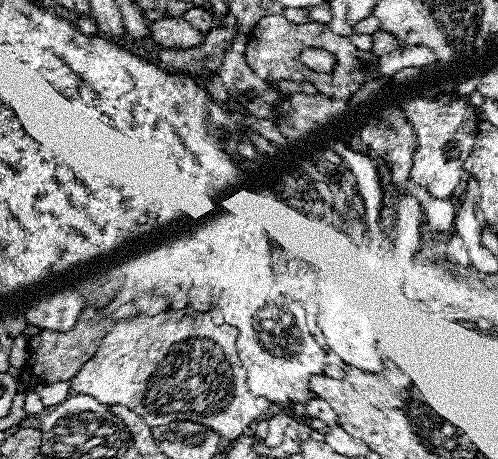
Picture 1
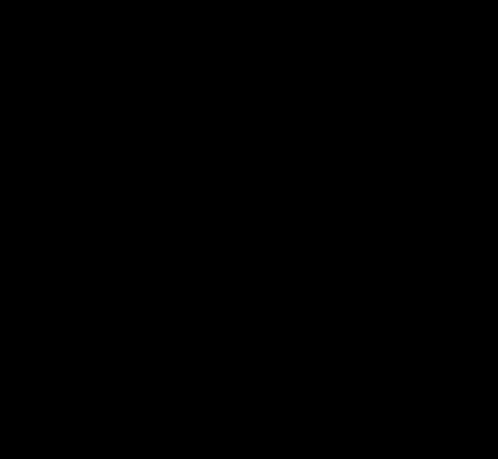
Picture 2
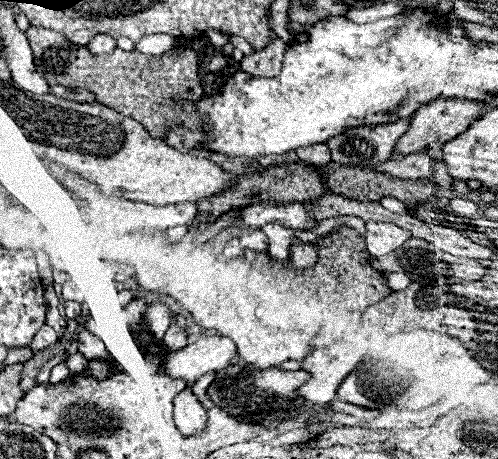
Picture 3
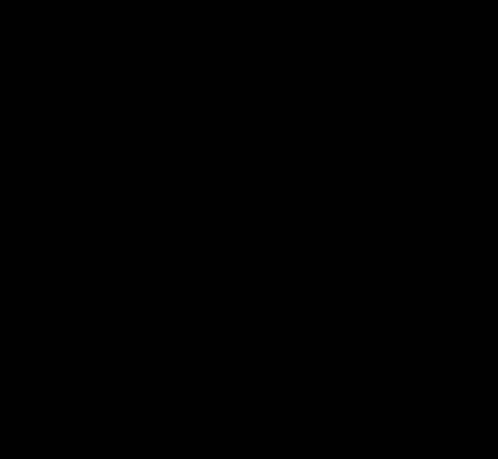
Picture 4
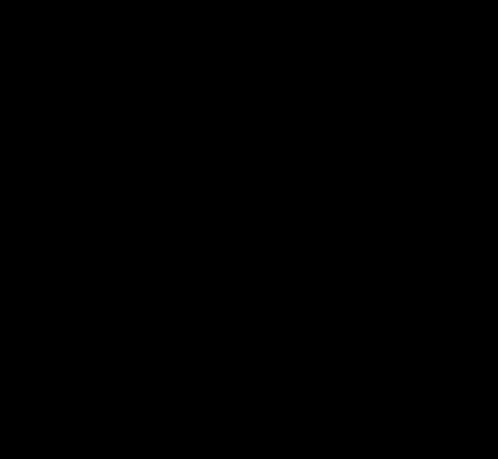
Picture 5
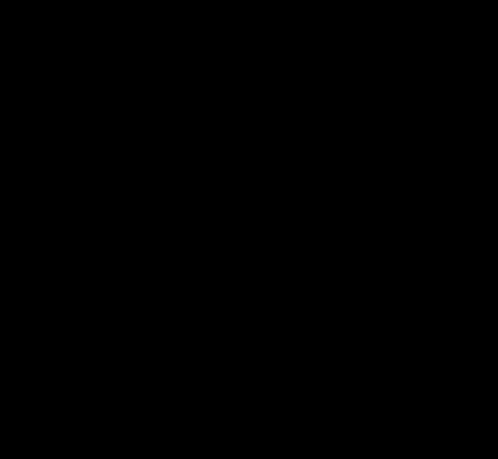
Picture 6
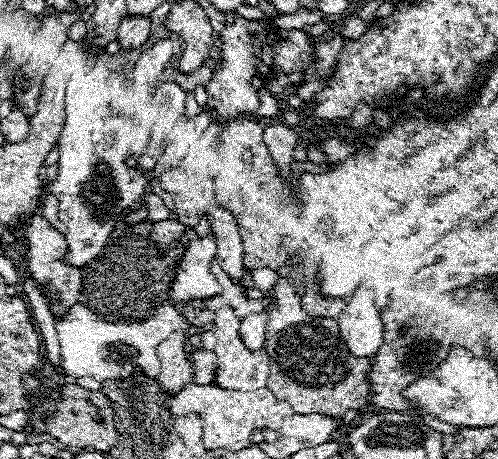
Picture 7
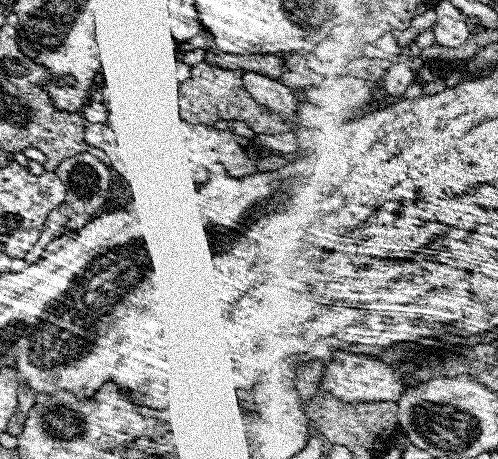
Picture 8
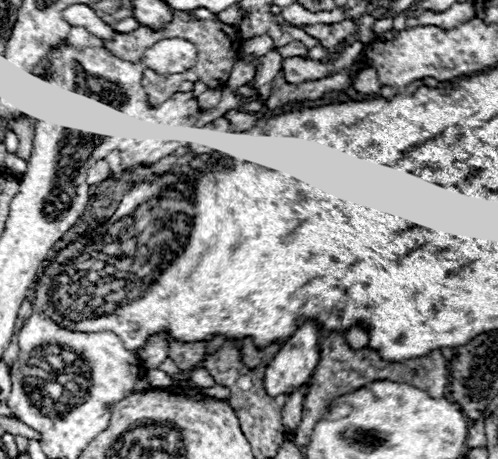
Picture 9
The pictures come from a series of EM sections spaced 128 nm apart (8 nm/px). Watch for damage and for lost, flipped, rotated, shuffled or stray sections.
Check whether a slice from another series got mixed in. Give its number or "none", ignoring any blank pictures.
3

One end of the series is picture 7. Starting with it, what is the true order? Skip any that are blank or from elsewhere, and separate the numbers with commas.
7, 9, 1, 8

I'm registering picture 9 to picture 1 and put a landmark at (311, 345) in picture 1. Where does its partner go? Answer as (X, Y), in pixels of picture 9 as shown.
(16, 383)

